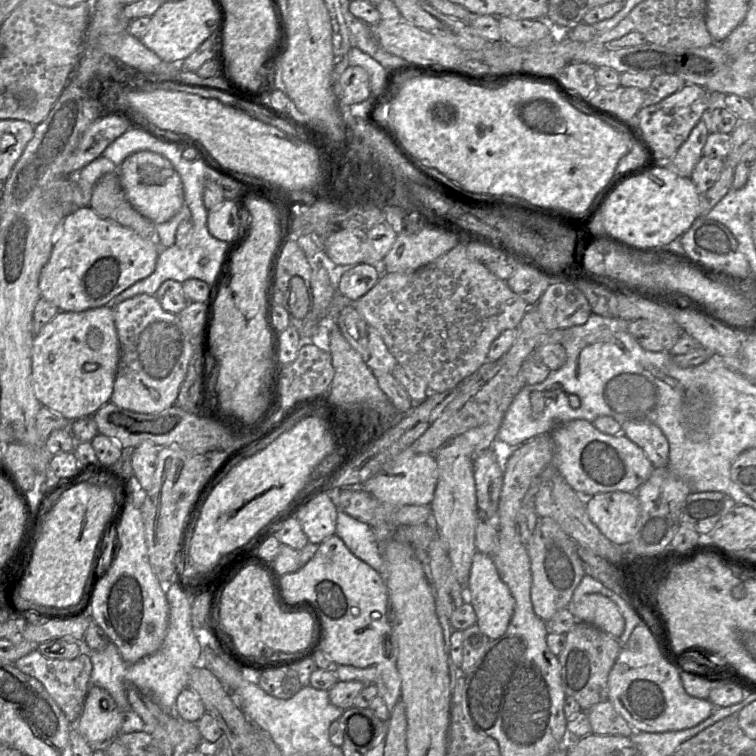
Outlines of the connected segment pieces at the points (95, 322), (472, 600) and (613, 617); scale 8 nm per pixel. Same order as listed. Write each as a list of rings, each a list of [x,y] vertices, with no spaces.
[[[107,306],[82,312],[59,311],[35,335],[32,345],[32,386],[42,406],[63,415],[69,421],[94,415],[110,402],[119,360],[119,341],[113,309]]]
[[[476,552],[473,558],[465,602],[470,603],[477,616],[479,629],[491,640],[501,637],[507,630],[514,614],[515,599],[502,581],[491,555]]]
[[[587,594],[567,607],[577,622],[593,624],[614,638],[619,638],[625,628],[625,620],[618,606],[601,594]]]

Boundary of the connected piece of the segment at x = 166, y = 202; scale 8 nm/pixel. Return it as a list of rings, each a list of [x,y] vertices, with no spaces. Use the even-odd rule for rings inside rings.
[[[139,151],[129,155],[118,167],[117,173],[121,188],[129,203],[154,224],[161,224],[175,216],[185,204],[182,180],[164,156]]]

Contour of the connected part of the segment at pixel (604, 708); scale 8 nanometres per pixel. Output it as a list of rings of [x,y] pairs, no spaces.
[[[608,700],[594,705],[585,712],[587,712],[593,734],[625,737],[632,737],[634,734],[634,729]]]

